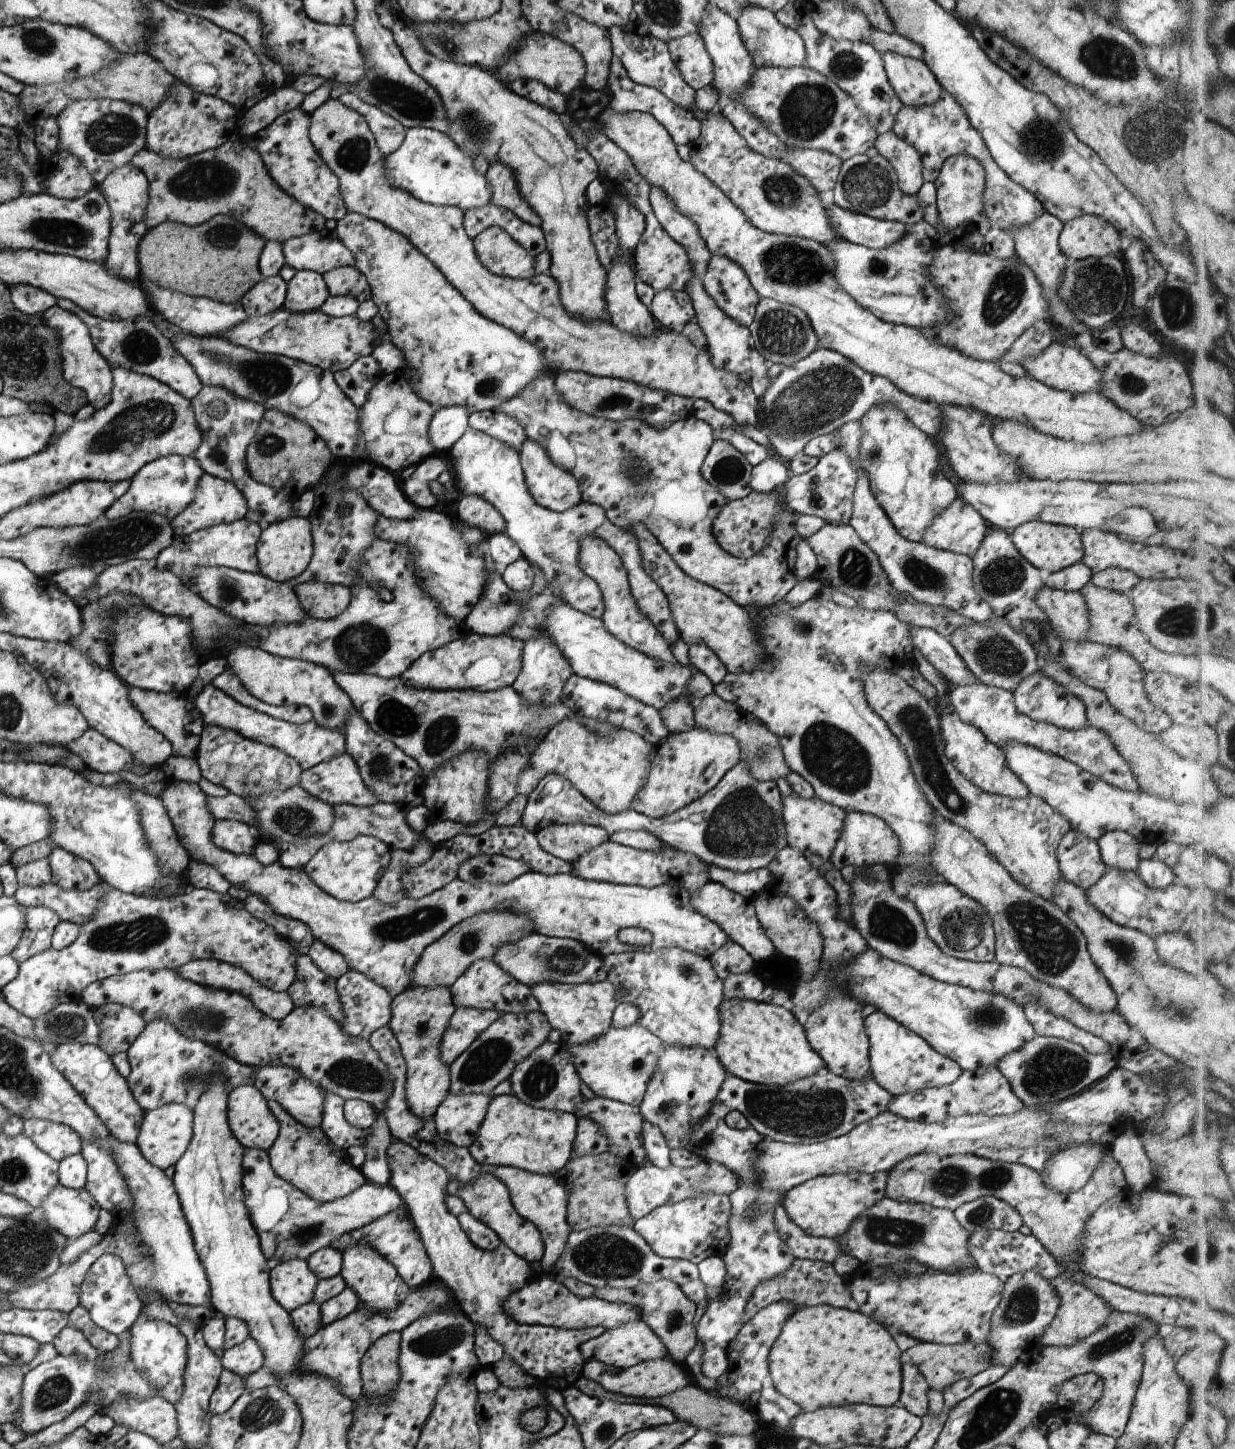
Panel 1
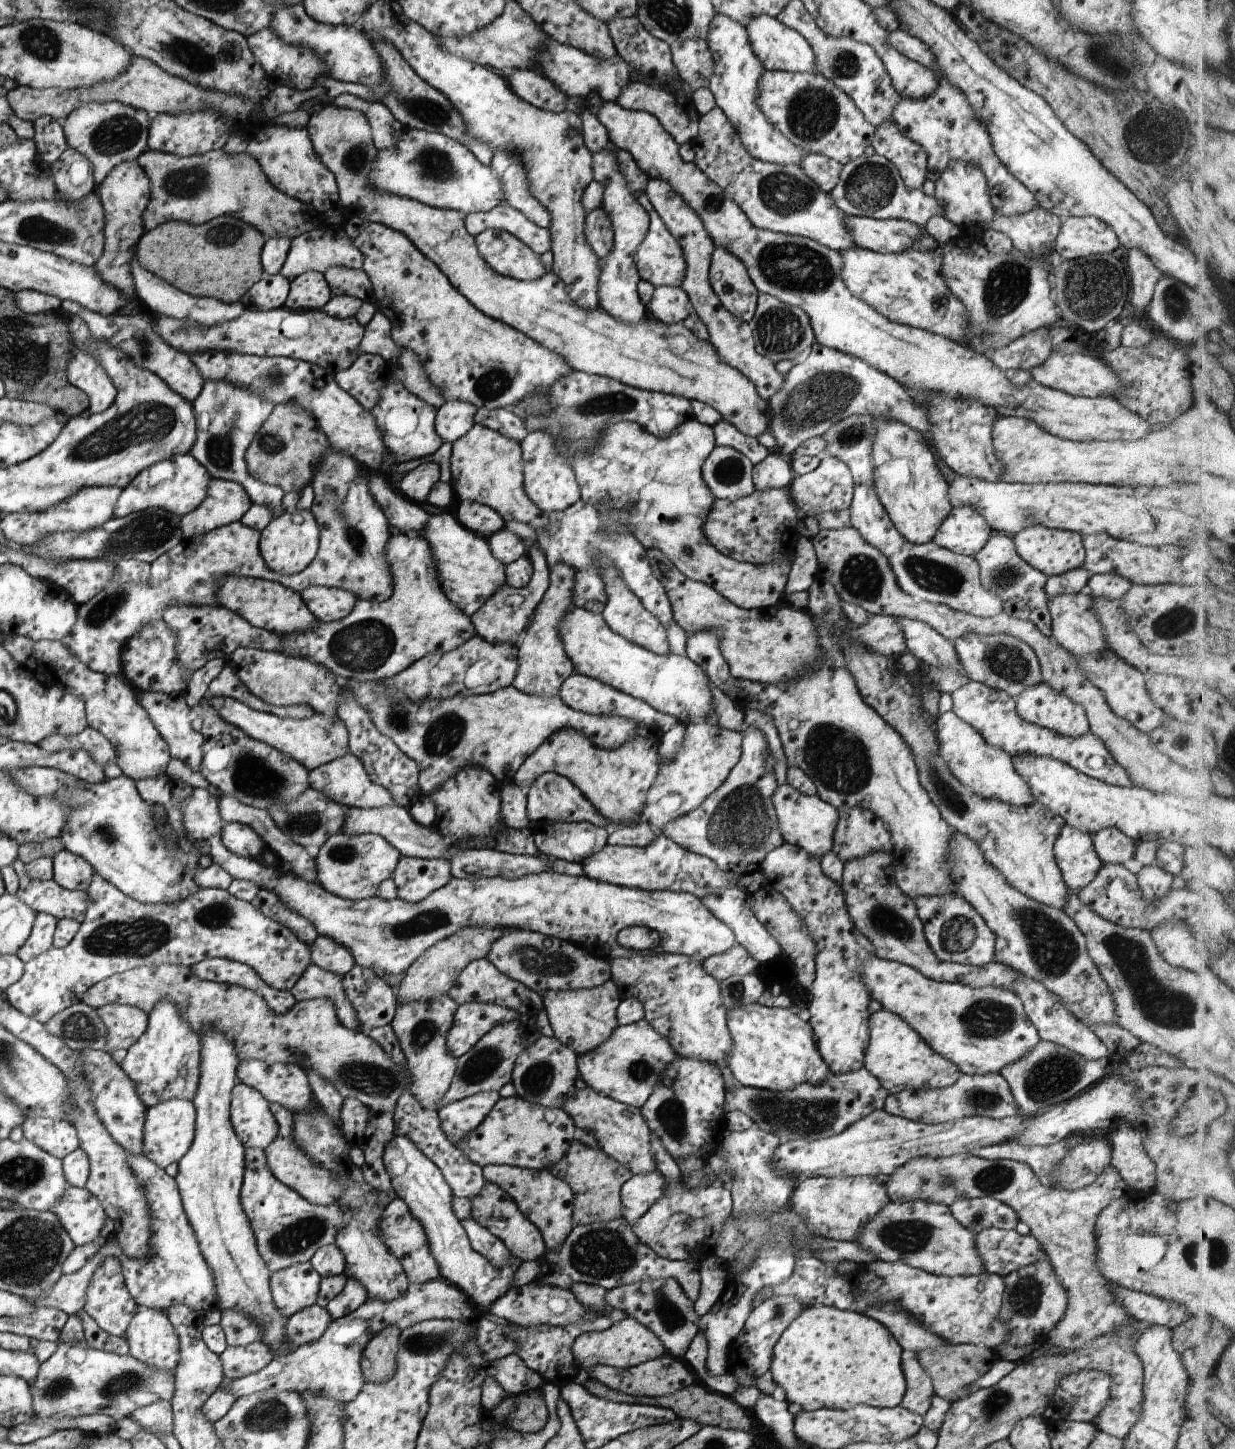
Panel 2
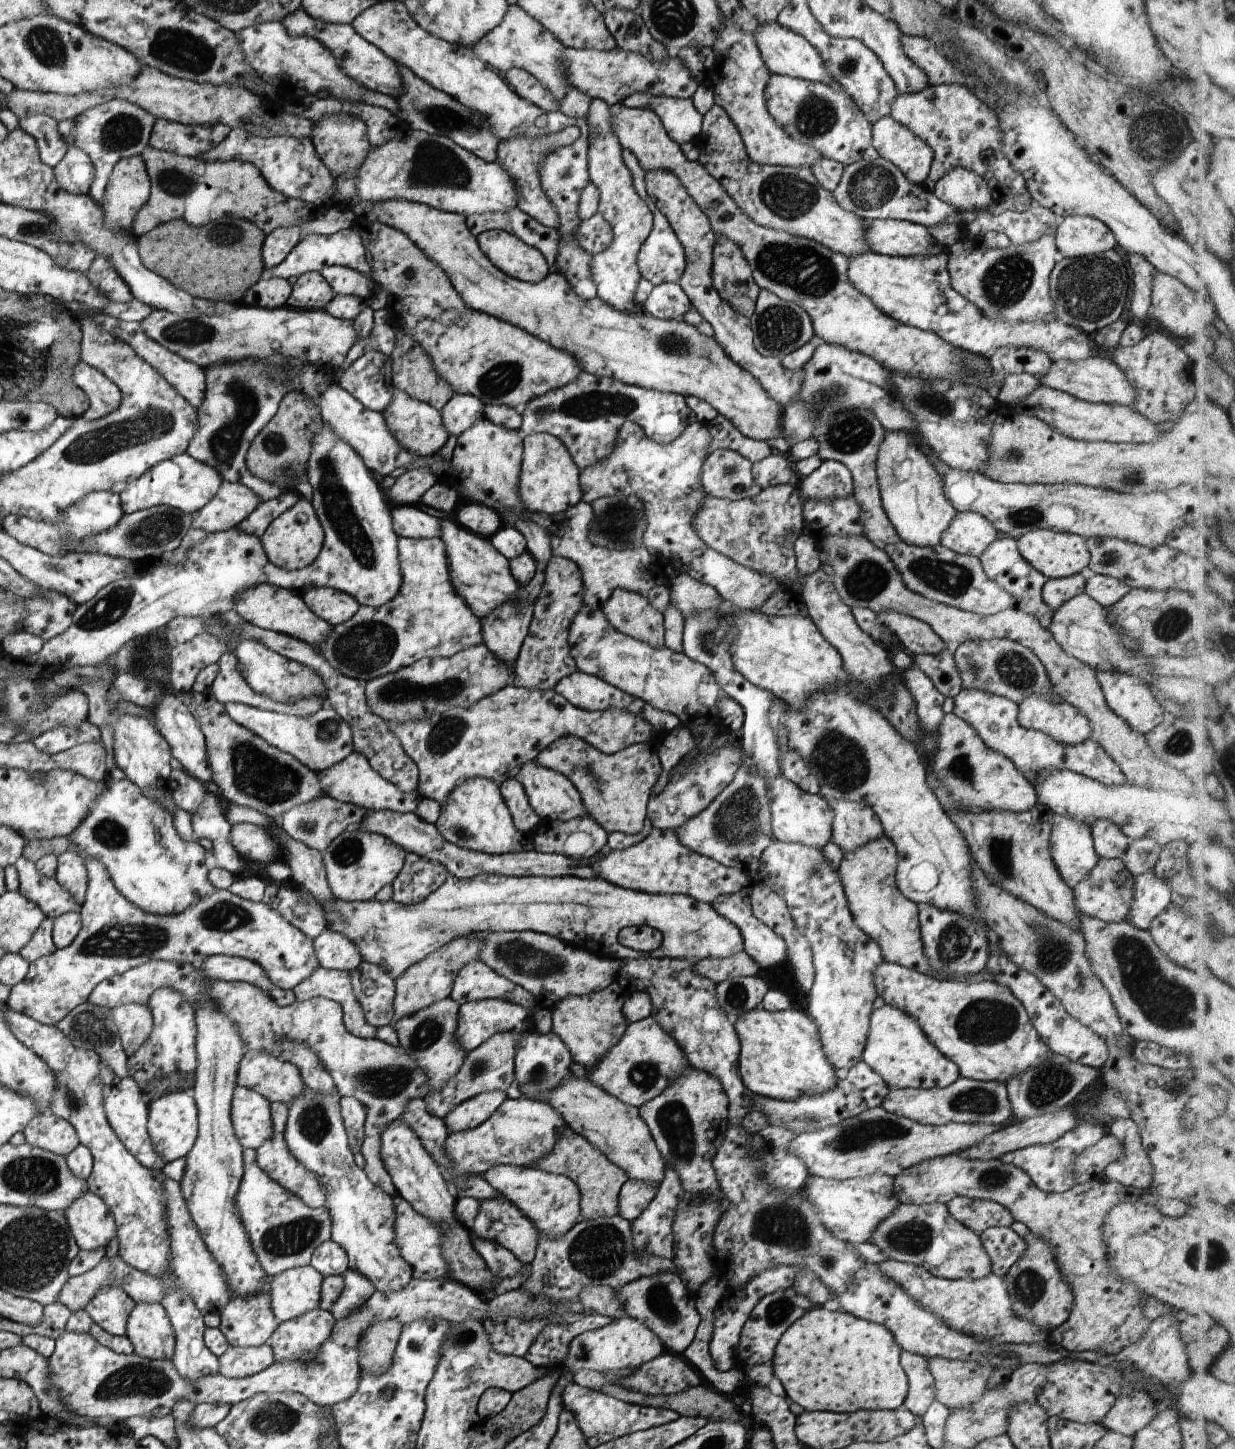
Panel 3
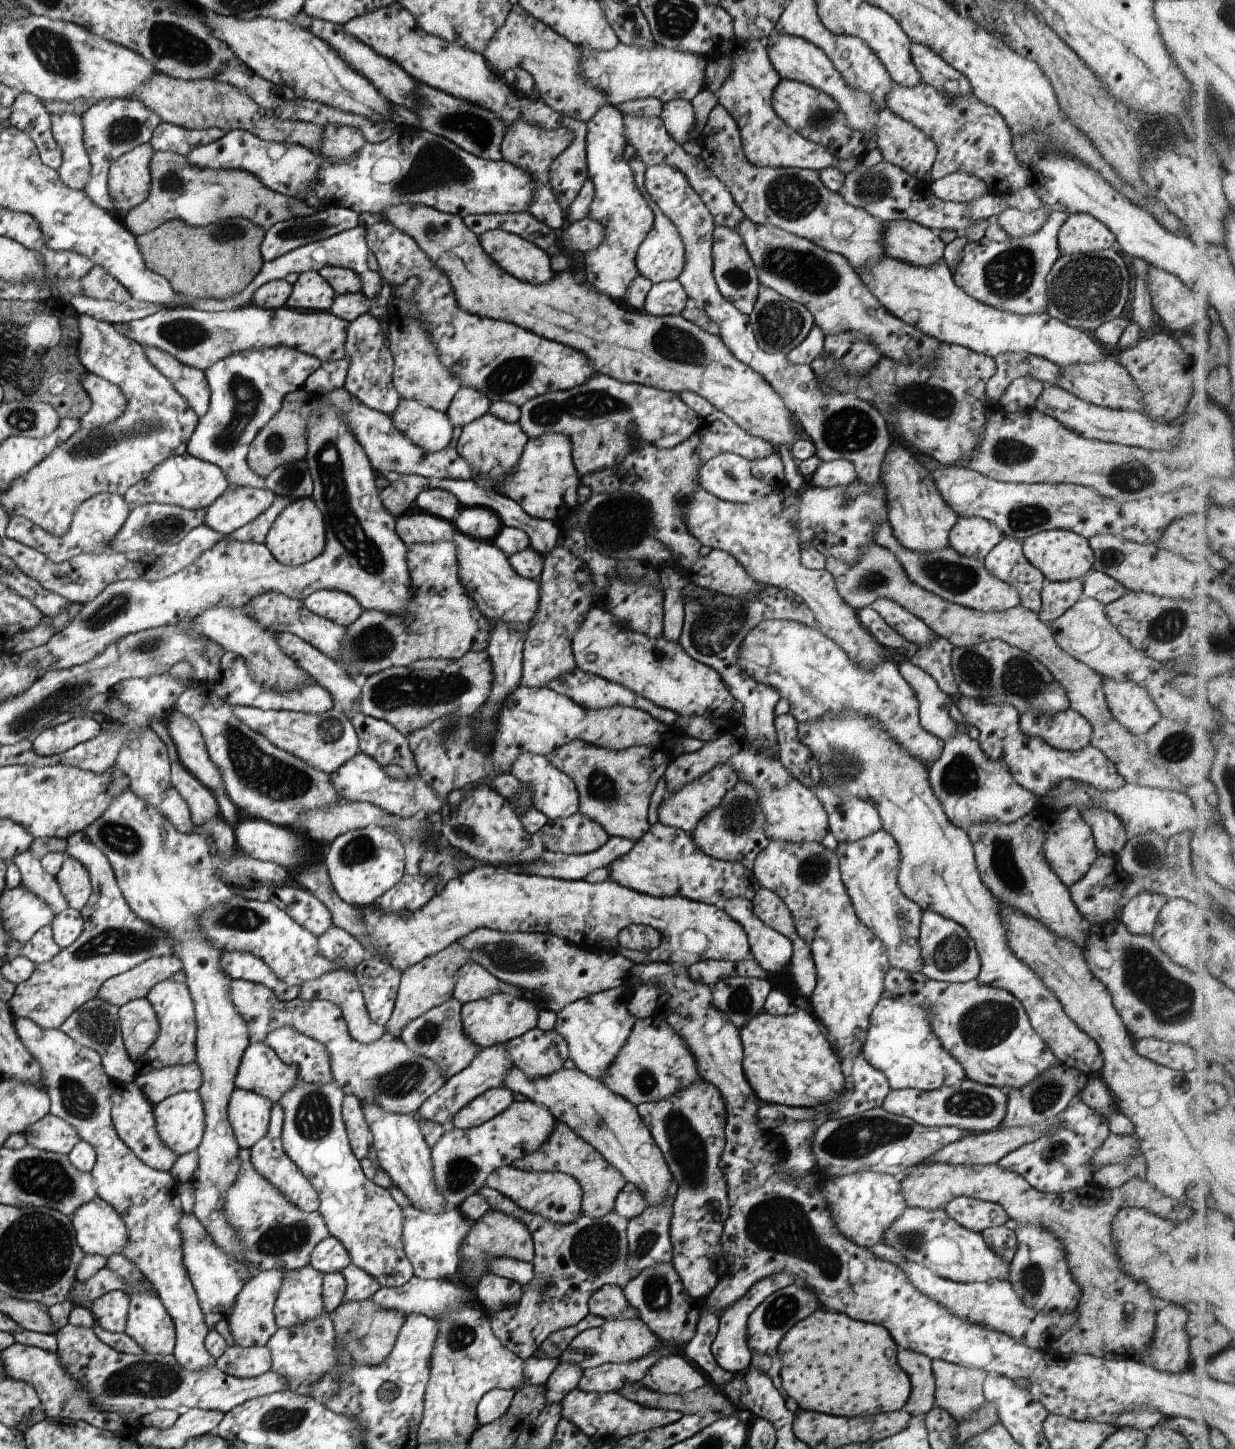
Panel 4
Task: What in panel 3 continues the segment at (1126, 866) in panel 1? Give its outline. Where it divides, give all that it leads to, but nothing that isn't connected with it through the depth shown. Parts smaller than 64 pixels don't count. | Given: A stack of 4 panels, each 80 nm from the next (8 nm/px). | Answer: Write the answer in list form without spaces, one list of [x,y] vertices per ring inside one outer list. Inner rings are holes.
[[[1105,819],[1096,820],[1090,826],[1090,835],[1099,858],[1122,860],[1130,840],[1116,824]]]

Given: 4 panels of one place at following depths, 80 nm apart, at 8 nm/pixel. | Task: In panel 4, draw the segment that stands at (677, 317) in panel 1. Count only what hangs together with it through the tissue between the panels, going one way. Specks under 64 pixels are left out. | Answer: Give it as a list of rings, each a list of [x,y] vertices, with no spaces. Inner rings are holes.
[[[673,279],[652,284],[644,298],[642,310],[658,317],[679,315],[689,304],[683,287],[677,279]]]

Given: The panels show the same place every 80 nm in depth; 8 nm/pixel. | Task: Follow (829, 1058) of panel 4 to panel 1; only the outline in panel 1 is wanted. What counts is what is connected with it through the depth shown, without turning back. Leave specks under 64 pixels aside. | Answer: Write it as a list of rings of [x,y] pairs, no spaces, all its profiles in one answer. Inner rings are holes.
[[[722,999],[718,1013],[720,1029],[712,1052],[729,1074],[747,1082],[783,1086],[824,1067],[790,1010],[757,1000]]]

